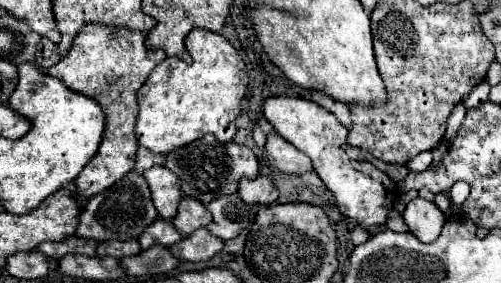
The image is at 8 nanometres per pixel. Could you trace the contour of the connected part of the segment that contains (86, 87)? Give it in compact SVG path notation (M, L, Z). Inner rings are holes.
M86 23L82 27L82 31L78 31L70 53L66 57L62 57L52 69L48 69L46 73L52 73L54 77L58 77L60 81L66 83L66 87L70 87L76 93L88 95L92 99L96 99L104 111L106 111L106 131L104 131L104 139L102 145L98 149L98 153L88 161L88 165L84 167L84 171L74 179L76 189L80 195L84 197L92 197L102 193L104 189L108 189L110 185L114 185L116 181L120 181L124 175L128 175L134 169L134 155L138 149L138 141L136 141L136 119L138 119L138 99L136 93L138 89L144 85L144 81L148 79L150 71L162 63L166 59L166 53L162 49L148 49L146 47L146 33L144 31L132 31L128 27L116 27L116 25L98 25L98 23Z

